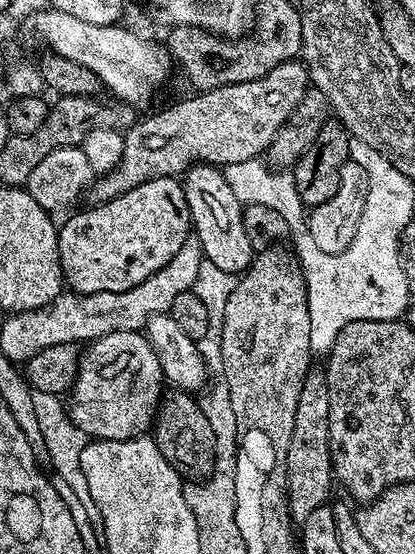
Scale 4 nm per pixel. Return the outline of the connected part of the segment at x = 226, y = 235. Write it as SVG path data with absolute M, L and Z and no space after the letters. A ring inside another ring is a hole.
M198 163L188 168L182 176L186 201L192 218L192 231L200 242L203 258L218 265L222 273L237 277L248 270L252 264L254 252L250 237L246 237L244 207L234 197L234 189L226 185L226 177L221 168L210 163Z

